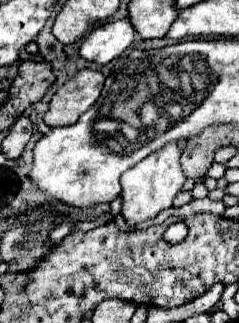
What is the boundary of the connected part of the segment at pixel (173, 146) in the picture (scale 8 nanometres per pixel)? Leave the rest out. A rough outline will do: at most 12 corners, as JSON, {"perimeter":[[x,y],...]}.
{"perimeter":[[177,142],[121,174],[129,226],[171,208],[185,184]]}

